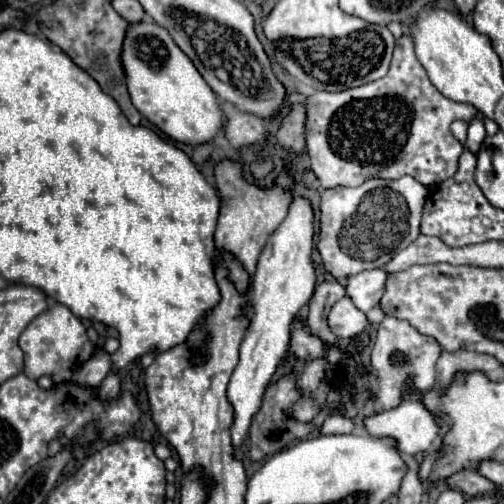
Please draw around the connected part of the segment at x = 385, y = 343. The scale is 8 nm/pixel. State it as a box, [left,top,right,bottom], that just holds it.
[372,316,440,410]

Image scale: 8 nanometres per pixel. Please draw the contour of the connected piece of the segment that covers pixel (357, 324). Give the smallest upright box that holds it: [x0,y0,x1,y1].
[328,296,368,338]

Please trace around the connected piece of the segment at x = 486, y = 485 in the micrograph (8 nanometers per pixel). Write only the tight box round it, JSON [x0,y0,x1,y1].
[444,470,498,496]

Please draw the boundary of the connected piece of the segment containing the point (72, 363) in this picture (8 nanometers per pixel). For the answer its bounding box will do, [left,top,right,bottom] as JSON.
[20,304,96,384]

